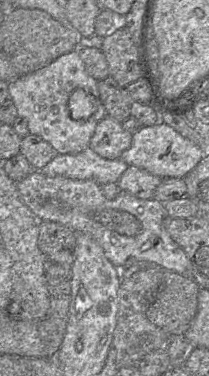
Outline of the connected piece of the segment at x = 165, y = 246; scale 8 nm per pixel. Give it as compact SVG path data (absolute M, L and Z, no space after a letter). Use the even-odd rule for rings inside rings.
M34 170L16 183L22 201L38 221L60 223L74 232L89 235L117 268L122 268L133 257L184 277L192 276L192 266L186 253L165 227L165 219L169 216L162 202L153 198L140 199L125 191L120 191L113 199L107 199L102 186L93 180L50 177L39 170Z

